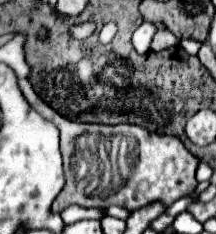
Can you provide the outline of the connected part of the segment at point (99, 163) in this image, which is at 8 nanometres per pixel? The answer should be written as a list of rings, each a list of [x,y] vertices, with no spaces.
[[[18,78],[18,86],[28,104],[46,120],[56,124],[60,130],[60,152],[64,158],[66,184],[52,204],[52,212],[62,212],[70,204],[86,208],[102,208],[106,204],[120,204],[128,212],[134,212],[146,204],[162,202],[166,208],[184,198],[192,196],[198,180],[196,166],[198,158],[190,154],[180,138],[148,132],[140,126],[82,126],[82,122],[70,122],[58,112],[50,110],[32,90],[26,78]]]

